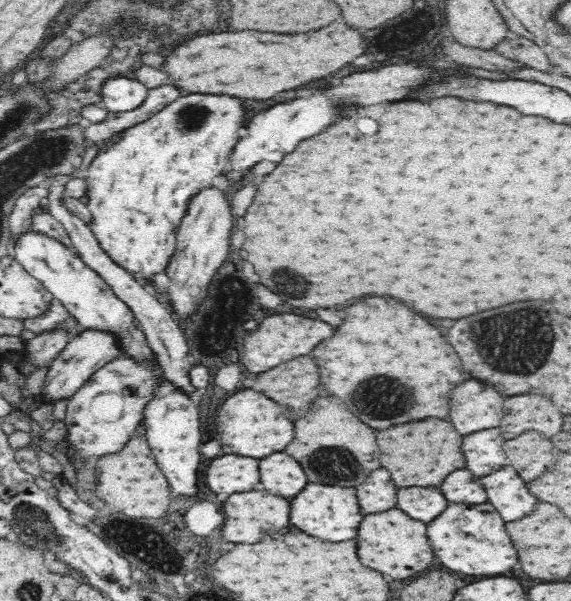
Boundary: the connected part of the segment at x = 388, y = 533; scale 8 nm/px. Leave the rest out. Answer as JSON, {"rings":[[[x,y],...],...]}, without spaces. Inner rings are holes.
{"rings":[[[399,508],[365,516],[357,534],[357,552],[361,562],[377,572],[389,574],[395,580],[403,580],[427,570],[427,566],[433,562],[433,550],[427,542],[425,526],[427,524],[423,522],[407,518],[407,514],[403,514]]]}

